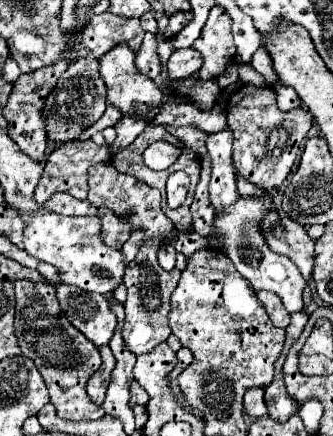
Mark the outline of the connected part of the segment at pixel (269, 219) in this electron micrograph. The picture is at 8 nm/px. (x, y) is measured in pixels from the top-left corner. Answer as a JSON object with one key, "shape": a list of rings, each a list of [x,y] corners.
{"shape":[[[268,211],[260,223],[260,231],[266,245],[274,253],[290,257],[304,275],[304,279],[310,277],[314,263],[314,241],[308,237],[302,225],[298,225],[286,215]]]}

